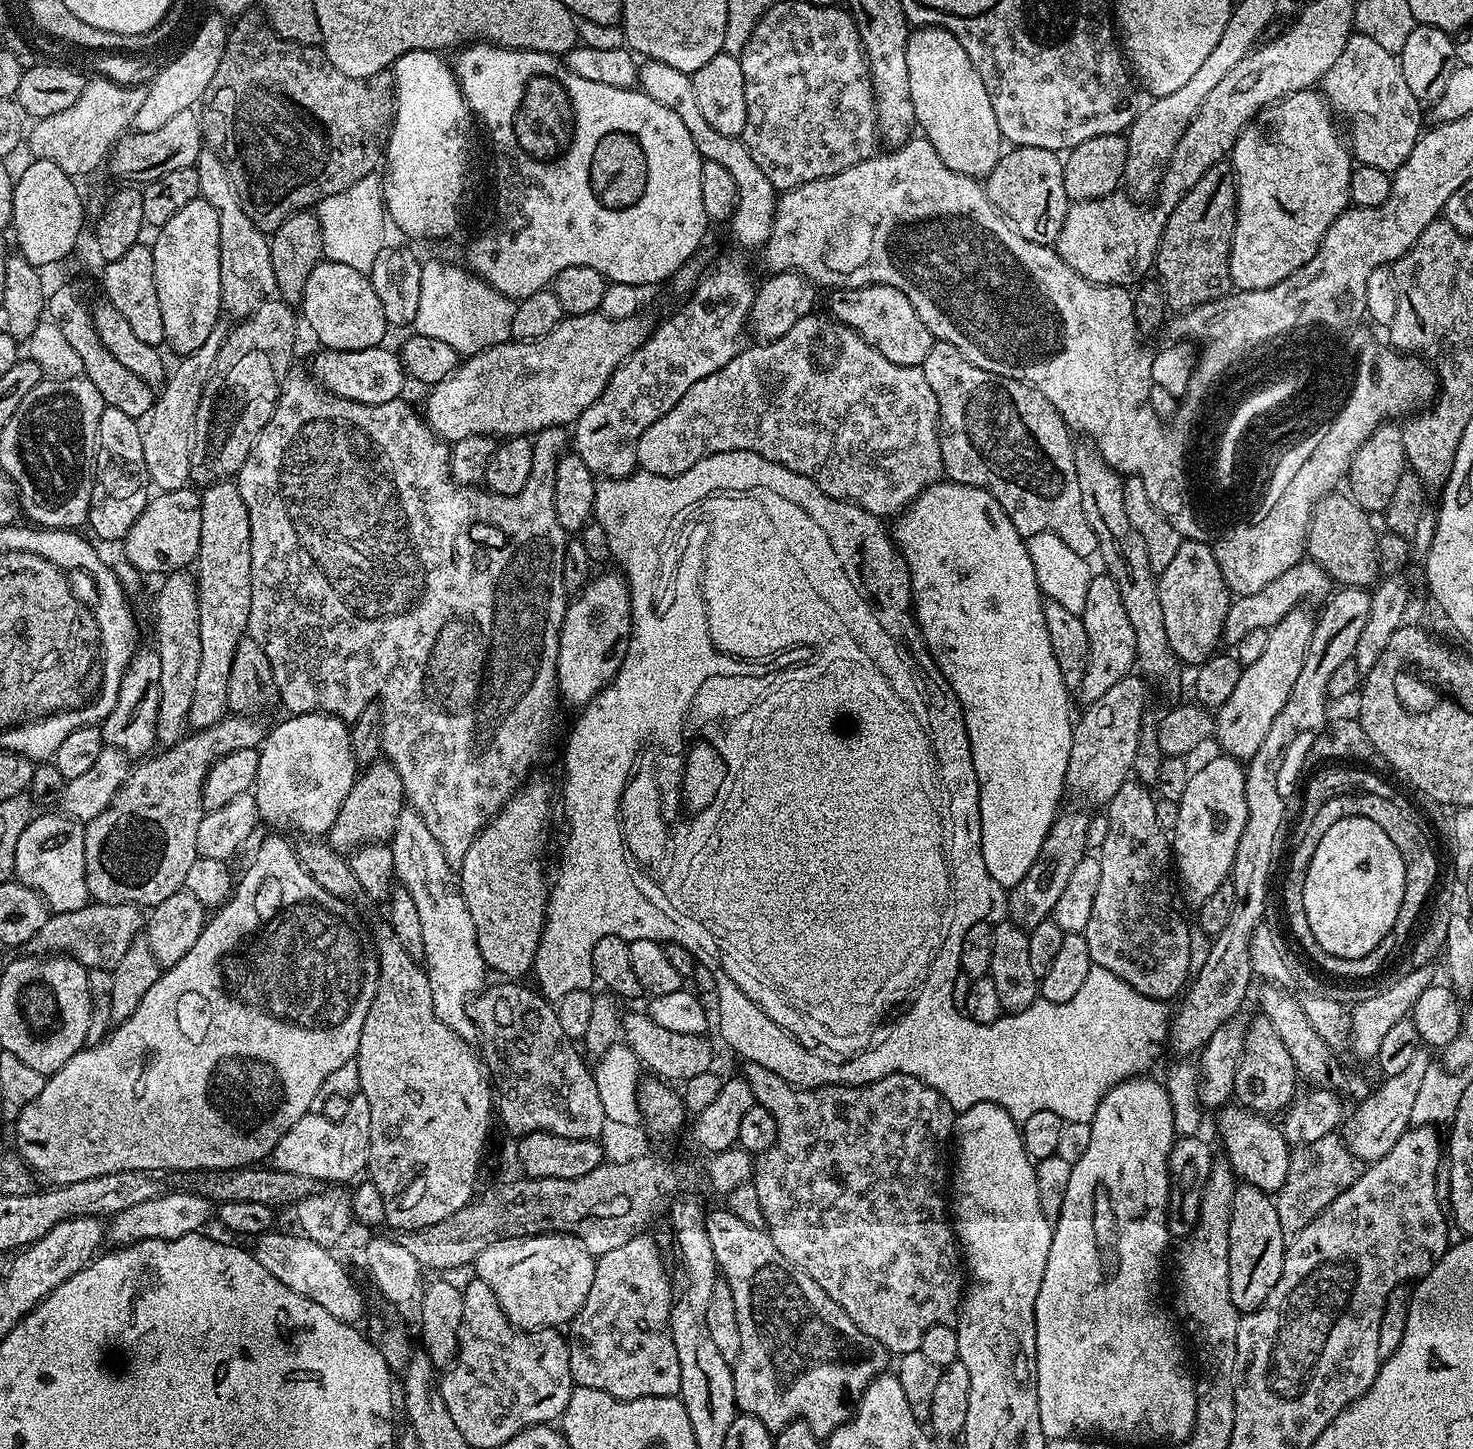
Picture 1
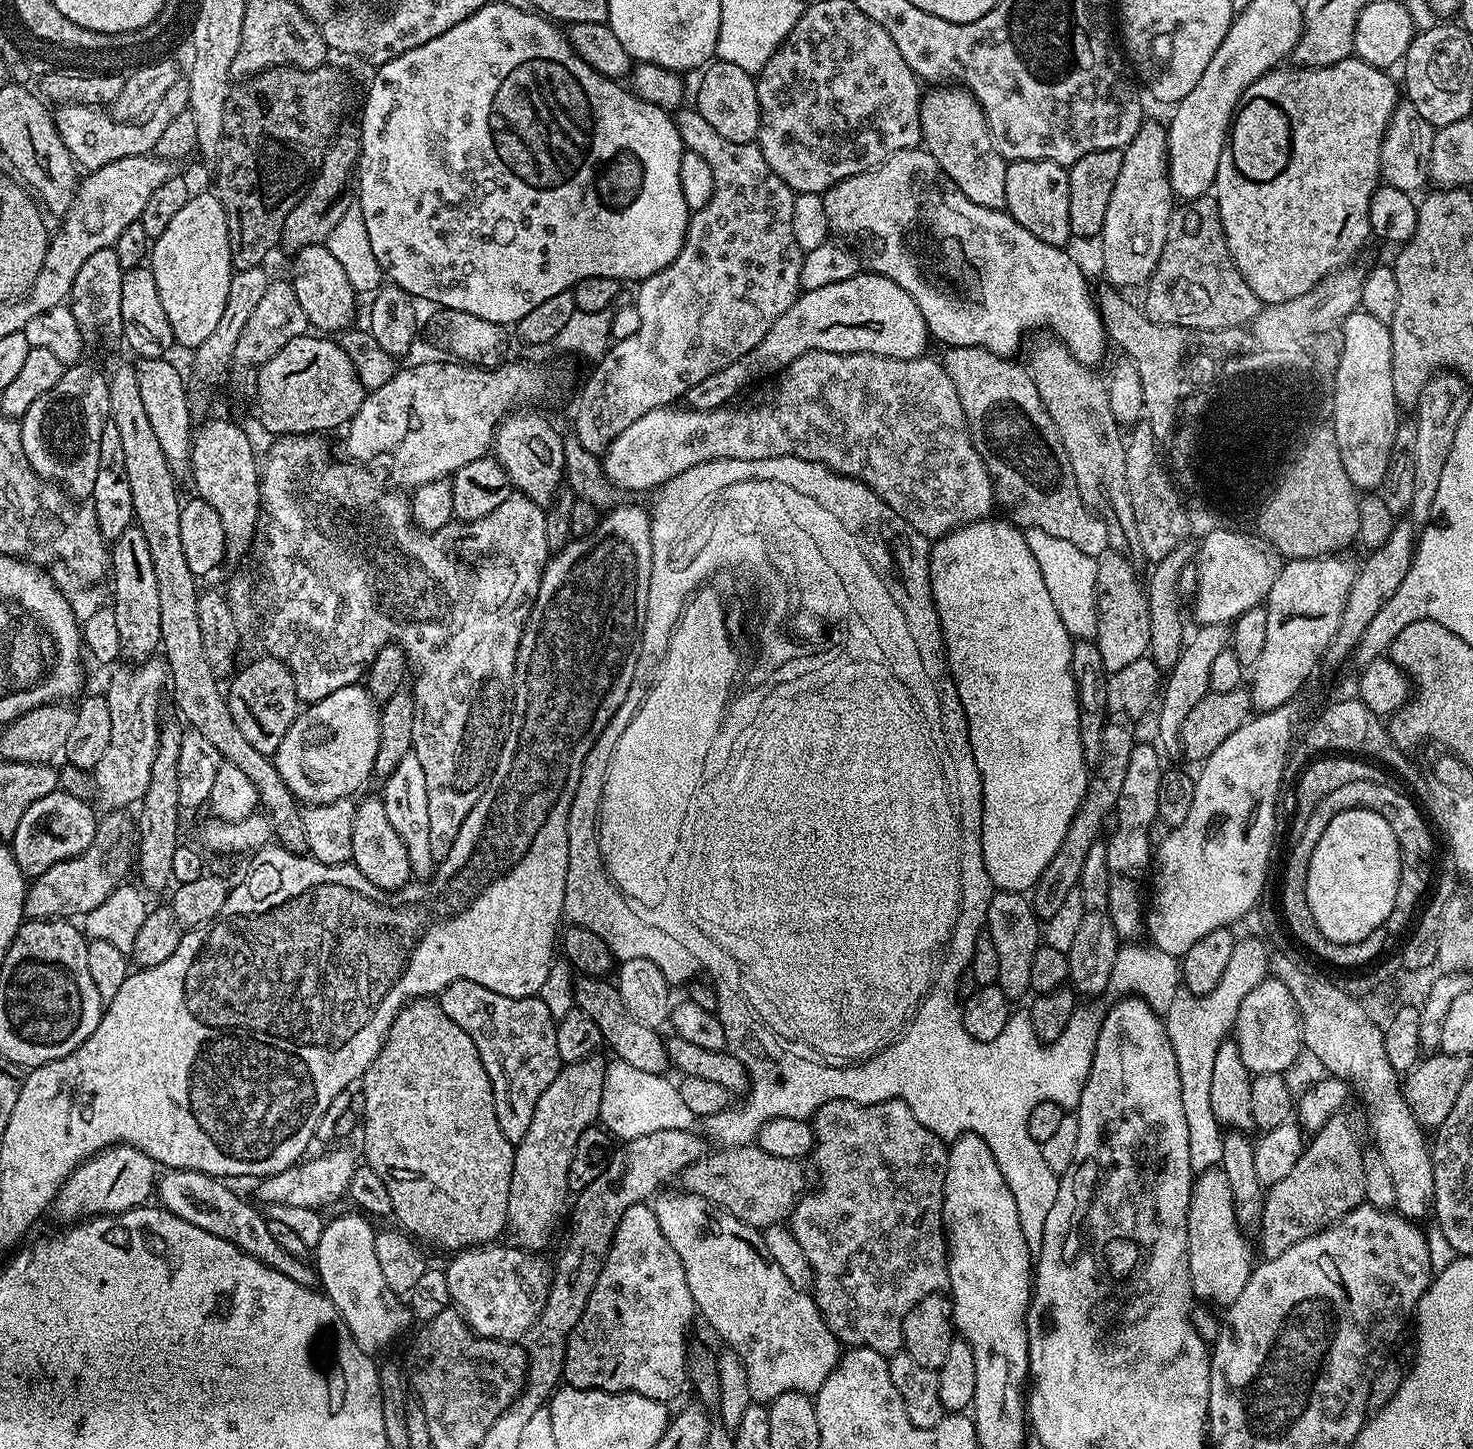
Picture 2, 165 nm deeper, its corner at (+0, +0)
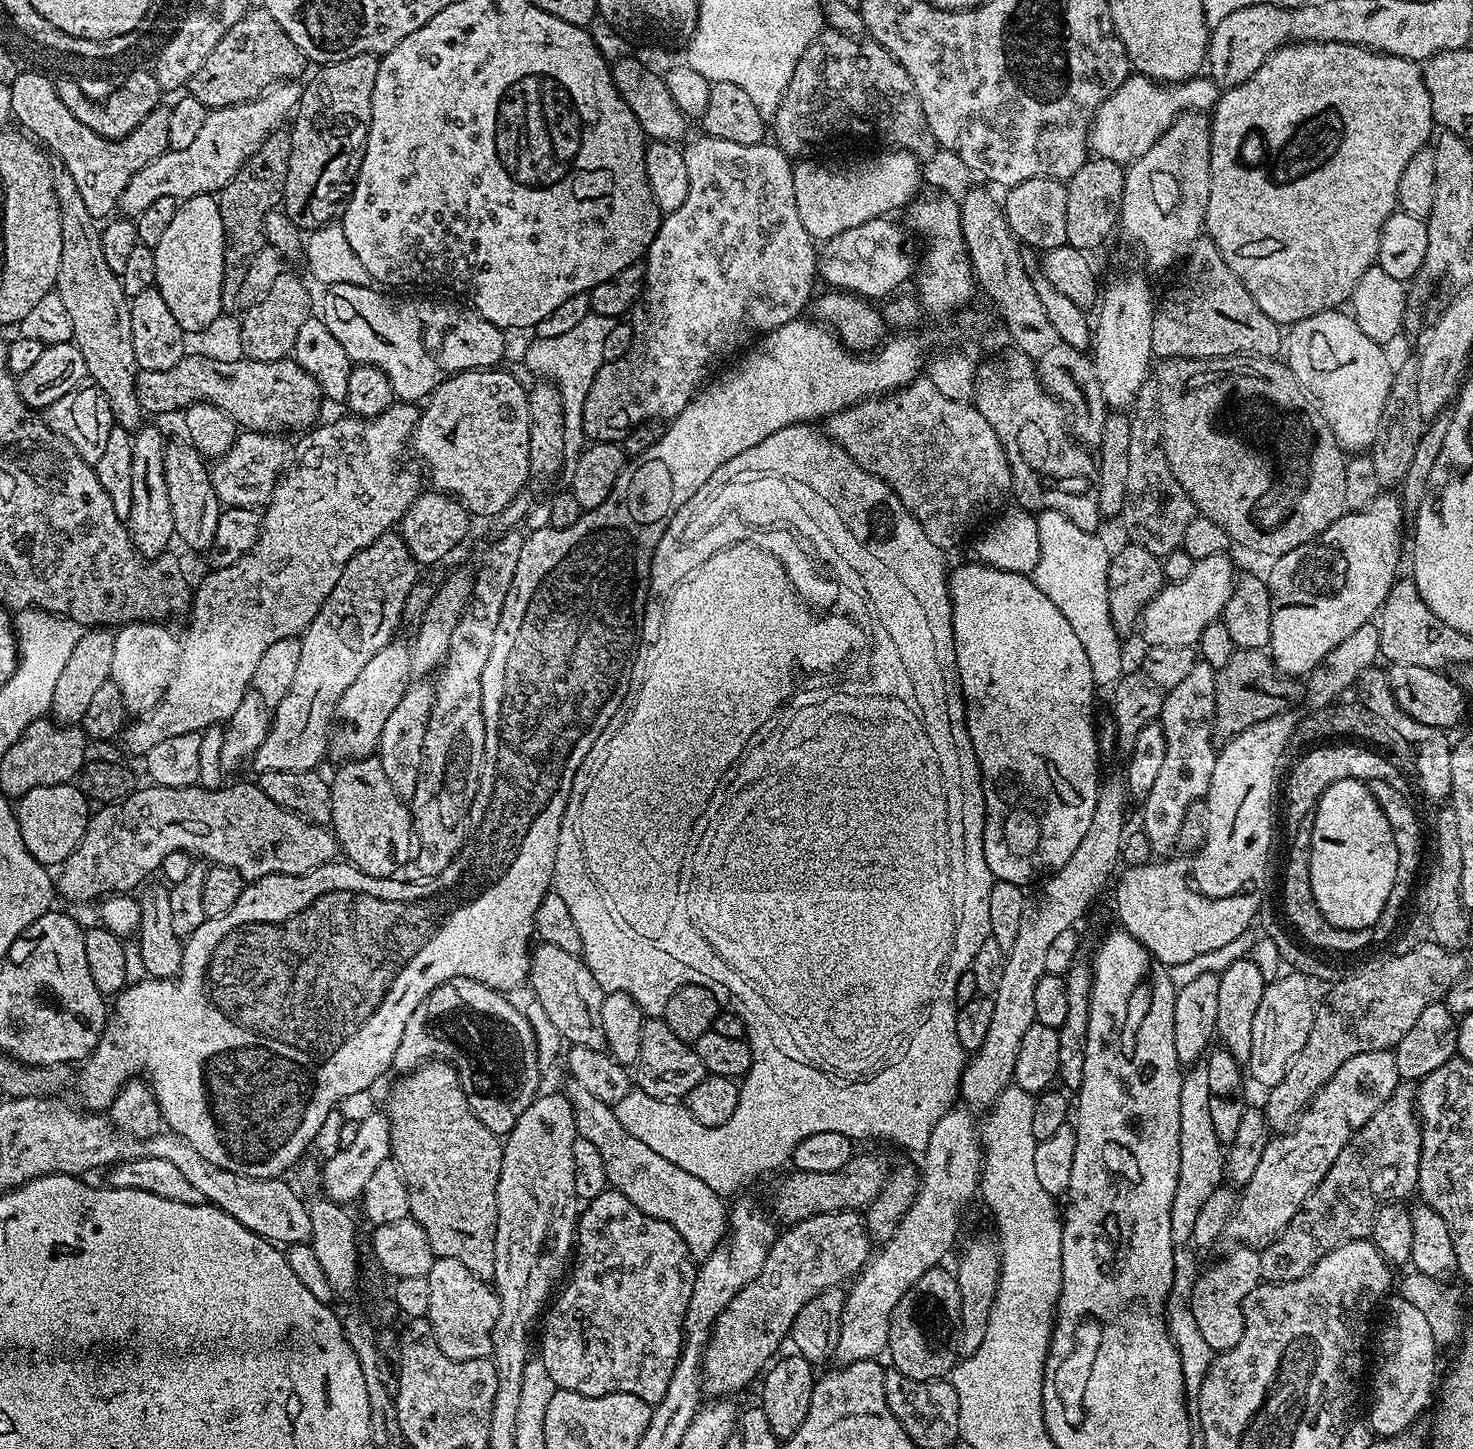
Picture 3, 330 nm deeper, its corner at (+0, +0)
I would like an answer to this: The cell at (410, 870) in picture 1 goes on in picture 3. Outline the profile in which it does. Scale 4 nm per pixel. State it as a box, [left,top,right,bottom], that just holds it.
[378,679,436,798]

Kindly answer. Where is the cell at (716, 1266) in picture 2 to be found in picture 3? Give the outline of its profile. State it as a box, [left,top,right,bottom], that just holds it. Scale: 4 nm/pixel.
[566,1082,729,1258]

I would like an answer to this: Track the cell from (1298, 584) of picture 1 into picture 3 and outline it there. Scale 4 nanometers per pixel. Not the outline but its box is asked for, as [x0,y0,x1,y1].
[1142,659,1217,854]

